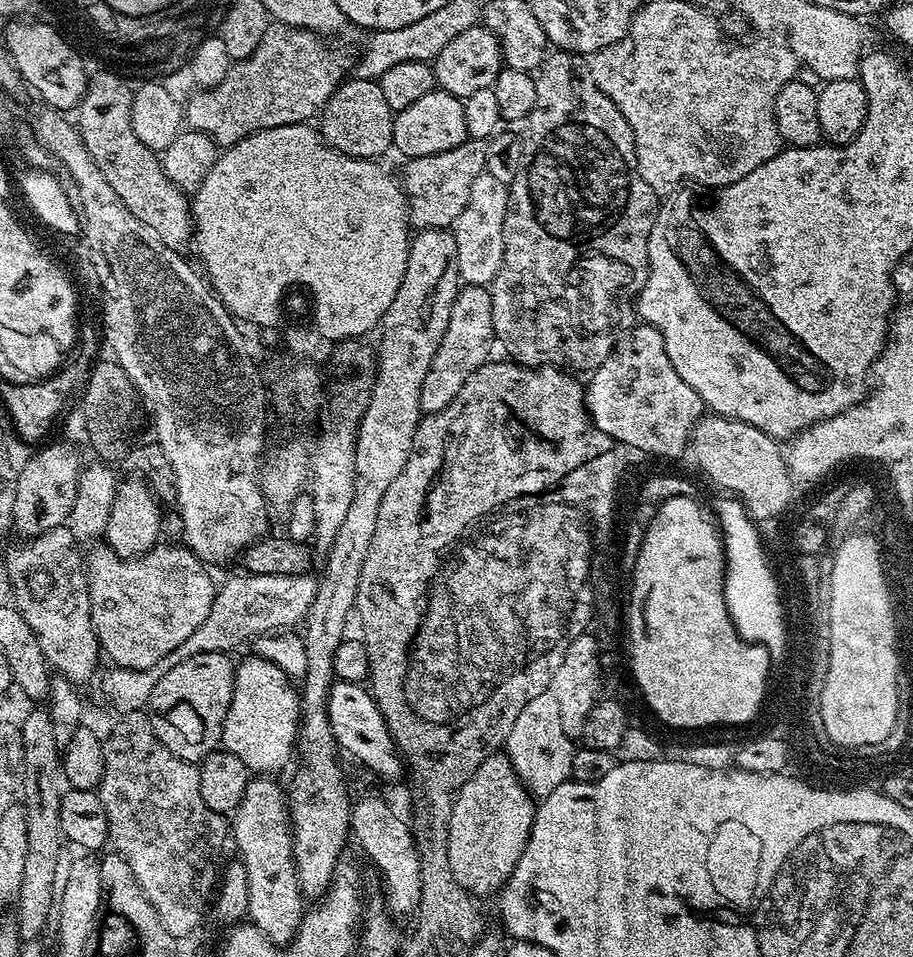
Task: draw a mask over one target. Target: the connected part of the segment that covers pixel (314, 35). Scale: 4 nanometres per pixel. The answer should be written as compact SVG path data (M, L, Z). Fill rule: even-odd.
M279 22L269 23L266 34L262 34L262 42L258 42L258 50L254 50L254 54L250 54L250 58L233 63L228 69L226 78L218 86L206 88L203 90L193 91L193 96L189 98L188 104L186 100L186 124L189 129L204 132L207 136L212 137L220 146L231 146L237 144L238 141L244 140L248 136L253 136L255 132L265 132L267 128L277 128L278 126L290 126L291 124L303 124L311 121L311 116L315 117L317 113L323 109L324 105L336 92L336 89L344 83L348 72L348 56L340 48L331 48L327 44L325 37L319 32L311 32L309 28L291 28L288 24Z

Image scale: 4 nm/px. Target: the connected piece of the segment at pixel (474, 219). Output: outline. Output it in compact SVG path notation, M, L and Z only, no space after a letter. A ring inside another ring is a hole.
M486 170L481 172L478 178L474 178L474 186L470 186L470 198L466 202L462 214L458 214L454 225L456 241L458 242L456 265L460 271L461 281L463 281L465 285L491 285L495 276L498 274L498 270L502 266L502 254L504 253L504 223L506 222L506 214L508 213L509 191L509 185L498 182L498 178L494 178Z

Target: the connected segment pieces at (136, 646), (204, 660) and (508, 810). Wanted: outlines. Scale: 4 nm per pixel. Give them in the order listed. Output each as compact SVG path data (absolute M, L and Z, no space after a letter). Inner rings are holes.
M107 543L87 553L86 579L88 582L88 601L92 615L92 629L100 643L101 653L108 656L113 665L141 671L152 667L160 658L185 642L194 630L206 622L211 604L215 600L217 585L212 585L212 576L203 560L199 560L191 550L162 548L156 546L135 559L124 559L114 552Z
M227 652L194 654L184 662L178 663L174 669L162 674L161 680L154 686L147 700L146 715L154 734L164 743L166 750L170 750L178 758L199 762L205 756L217 751L218 745L223 741L224 723L232 701L236 677L234 660L231 658Z
M507 755L486 758L456 793L449 818L450 870L473 897L499 893L532 833L538 804Z

